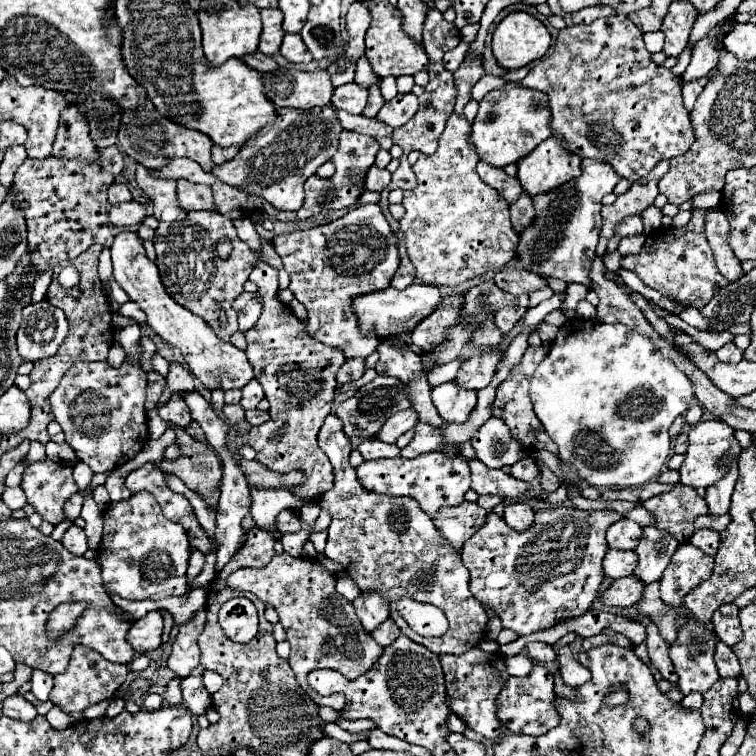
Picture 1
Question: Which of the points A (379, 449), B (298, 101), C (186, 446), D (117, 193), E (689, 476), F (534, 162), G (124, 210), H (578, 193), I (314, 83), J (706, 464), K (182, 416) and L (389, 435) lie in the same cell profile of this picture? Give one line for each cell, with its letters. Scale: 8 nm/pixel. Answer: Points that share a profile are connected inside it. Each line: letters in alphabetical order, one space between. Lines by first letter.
A
B I
C
D
E J
F
G
H
K
L

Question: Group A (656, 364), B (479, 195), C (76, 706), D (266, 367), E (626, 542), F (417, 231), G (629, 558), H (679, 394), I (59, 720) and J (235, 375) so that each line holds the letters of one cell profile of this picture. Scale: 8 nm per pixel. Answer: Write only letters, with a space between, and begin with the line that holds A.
A H
B F
C
D
E
G
I
J

